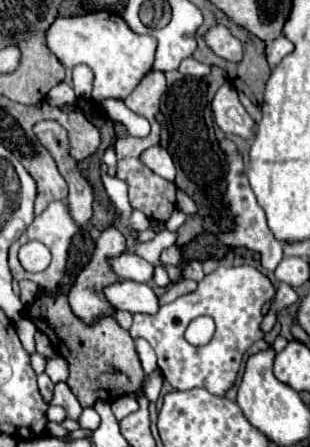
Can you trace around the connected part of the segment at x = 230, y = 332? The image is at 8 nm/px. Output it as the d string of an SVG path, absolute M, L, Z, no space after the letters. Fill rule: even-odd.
M219 264L215 272L207 274L199 282L199 288L195 292L161 306L155 316L133 314L131 336L133 338L141 336L153 346L157 354L157 366L161 368L165 380L175 390L205 388L215 396L225 396L227 390L235 384L243 354L253 342L265 336L265 332L261 330L263 322L261 308L265 302L273 300L273 296L275 296L273 282L259 270L251 266ZM197 316L211 316L217 324L213 340L201 348L191 346L183 336L189 322L195 320Z

